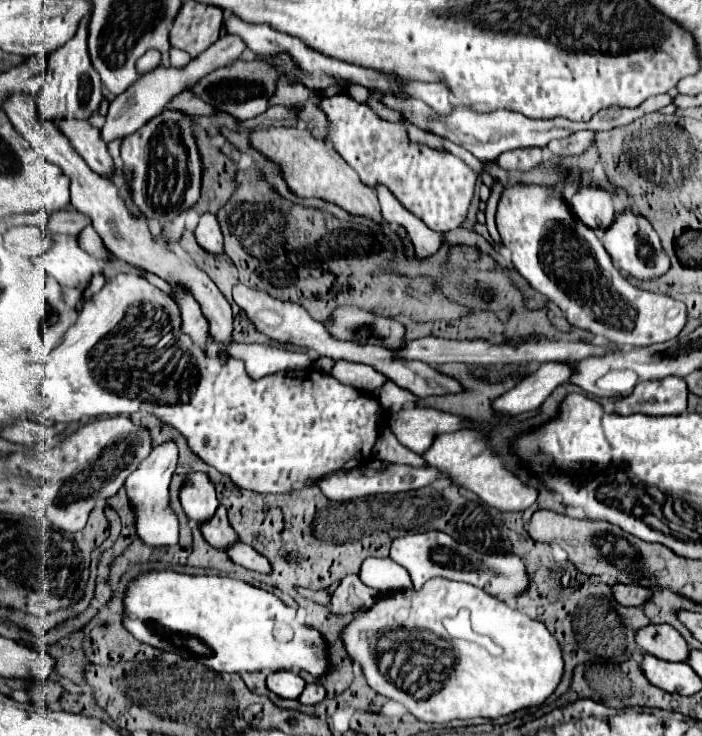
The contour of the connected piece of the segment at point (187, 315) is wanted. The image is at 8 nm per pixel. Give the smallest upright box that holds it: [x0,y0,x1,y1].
[174,288,210,348]

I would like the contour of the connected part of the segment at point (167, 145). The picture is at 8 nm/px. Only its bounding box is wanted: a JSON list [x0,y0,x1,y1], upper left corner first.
[122,110,202,222]

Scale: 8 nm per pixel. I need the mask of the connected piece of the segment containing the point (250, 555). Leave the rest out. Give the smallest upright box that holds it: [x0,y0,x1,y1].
[226,542,270,572]

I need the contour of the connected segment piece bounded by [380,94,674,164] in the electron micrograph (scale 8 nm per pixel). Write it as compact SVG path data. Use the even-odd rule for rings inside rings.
M382 94L380 102L402 114L402 118L410 124L414 124L416 128L448 138L454 144L466 148L470 154L474 154L482 164L494 164L498 160L500 154L510 152L510 150L518 150L518 148L544 148L548 146L550 140L556 138L566 138L578 130L612 130L618 126L626 126L630 122L634 122L636 118L648 114L648 112L658 112L664 106L672 104L674 98L670 94L658 94L652 96L648 100L644 100L644 104L640 104L638 108L622 108L622 106L610 106L604 108L600 112L596 112L588 122L572 122L568 118L552 118L552 120L532 120L526 116L520 116L518 112L508 112L508 110L496 110L496 112L474 112L466 106L456 106L450 114L442 116L438 112L434 112L428 104L424 104L422 100L402 100L398 96L390 96L390 94Z

